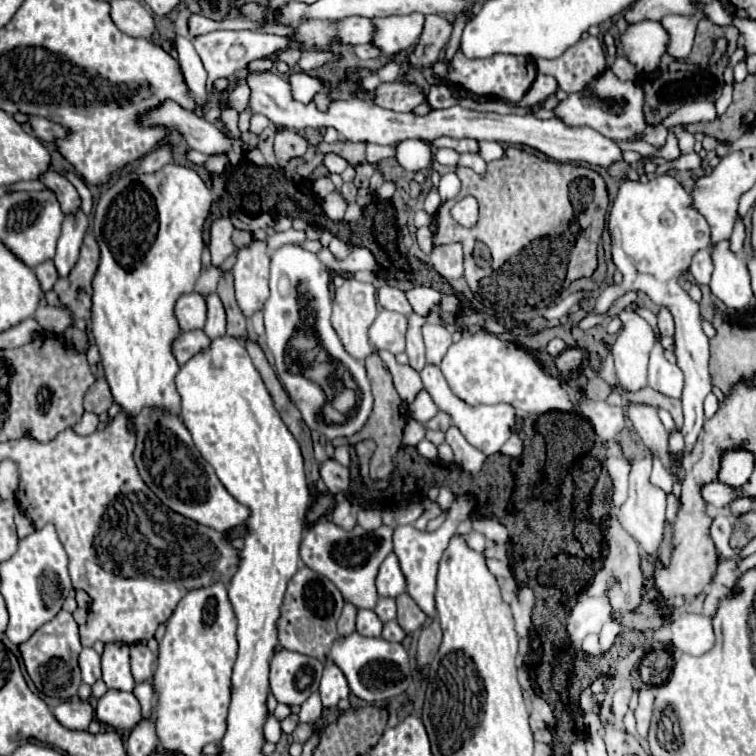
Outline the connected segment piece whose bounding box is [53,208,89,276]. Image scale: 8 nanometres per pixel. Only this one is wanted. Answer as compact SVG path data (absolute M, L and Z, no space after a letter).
M81 208L75 210L71 216L65 216L63 232L57 242L57 254L53 258L59 276L67 276L69 270L75 266L75 262L79 258L79 248L81 248L83 236L87 232L87 224L89 224L89 220Z

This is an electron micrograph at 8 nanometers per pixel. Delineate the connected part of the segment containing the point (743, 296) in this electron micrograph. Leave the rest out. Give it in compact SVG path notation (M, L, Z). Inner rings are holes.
M729 240L713 244L715 272L711 278L711 292L729 308L743 310L753 300L749 284L749 270L745 262L729 248Z

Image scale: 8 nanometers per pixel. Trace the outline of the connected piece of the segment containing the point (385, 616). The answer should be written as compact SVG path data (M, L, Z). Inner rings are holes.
M379 596L377 598L377 606L375 606L375 614L383 620L383 622L389 622L395 618L395 600L393 598L385 598L385 596Z

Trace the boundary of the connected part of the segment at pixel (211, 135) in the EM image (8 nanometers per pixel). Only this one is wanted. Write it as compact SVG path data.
M165 100L163 104L143 112L137 120L141 128L163 126L177 130L189 148L203 154L225 154L229 148L241 150L243 142L227 140L211 122L195 116L195 112L185 110L173 100Z

